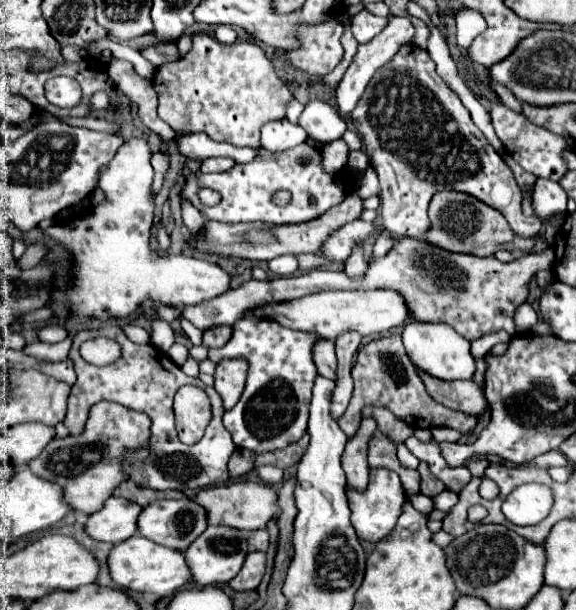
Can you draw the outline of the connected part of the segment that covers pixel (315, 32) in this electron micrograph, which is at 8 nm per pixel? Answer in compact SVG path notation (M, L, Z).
M326 21L314 27L300 27L302 49L286 53L286 59L308 75L327 75L340 63L343 58L343 47L340 45L342 23Z

